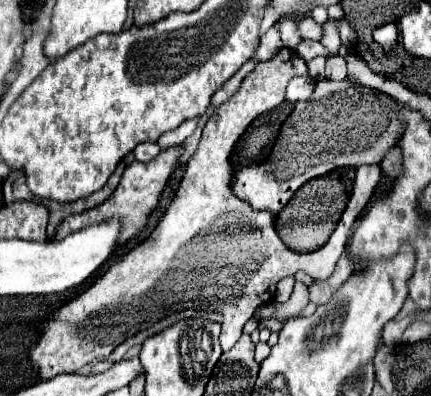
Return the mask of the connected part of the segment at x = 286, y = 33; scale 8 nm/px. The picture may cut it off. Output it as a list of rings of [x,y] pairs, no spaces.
[[[293,20],[281,22],[281,40],[283,40],[283,46],[287,46],[291,50],[295,50],[301,44],[301,40],[303,40],[295,28],[297,26],[295,26]]]

